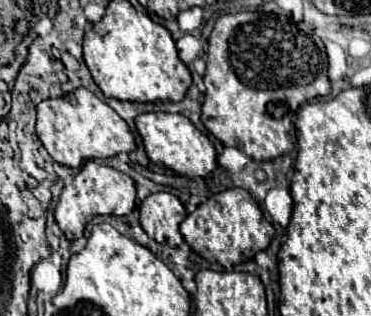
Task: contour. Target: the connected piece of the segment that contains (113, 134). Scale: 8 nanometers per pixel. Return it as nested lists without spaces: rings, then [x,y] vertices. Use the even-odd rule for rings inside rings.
[[[76,88],[74,92],[62,98],[42,100],[36,106],[36,110],[38,110],[36,134],[42,146],[52,156],[52,160],[62,166],[78,168],[86,160],[110,158],[120,152],[136,150],[136,142],[128,124],[108,104],[104,104],[86,88]]]

